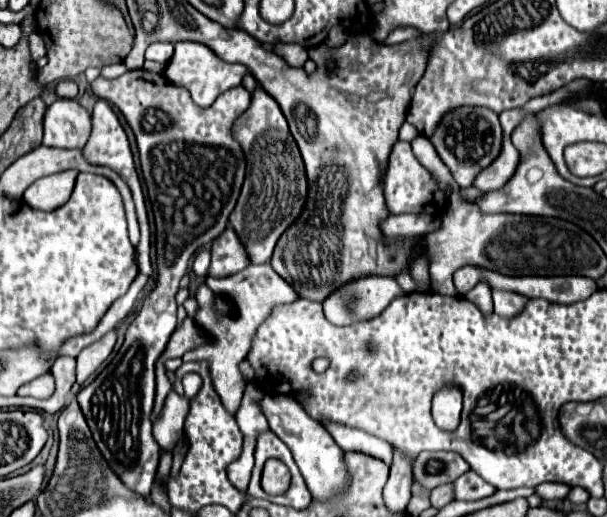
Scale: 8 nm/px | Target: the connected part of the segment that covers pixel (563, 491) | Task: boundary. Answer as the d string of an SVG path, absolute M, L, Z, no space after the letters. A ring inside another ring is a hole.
M545 482L545 484L539 484L535 490L539 496L543 496L543 500L561 500L561 498L567 498L567 494L571 492L571 486L561 482Z

